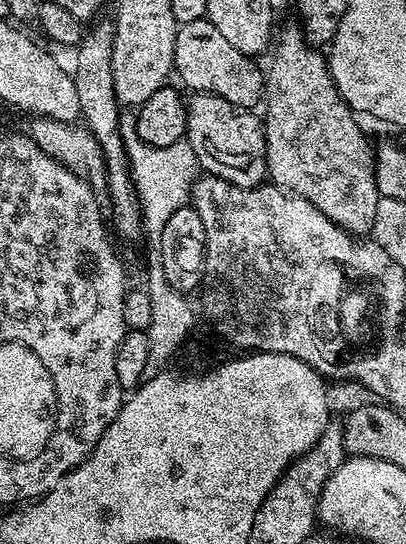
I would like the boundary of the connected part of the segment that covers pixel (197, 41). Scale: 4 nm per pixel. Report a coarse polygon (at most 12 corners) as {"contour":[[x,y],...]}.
{"contour":[[205,19],[178,26],[174,73],[250,111],[264,73]]}

